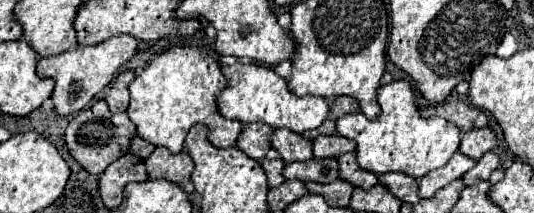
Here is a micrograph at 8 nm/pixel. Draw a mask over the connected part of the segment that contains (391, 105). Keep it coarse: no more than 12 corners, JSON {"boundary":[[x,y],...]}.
{"boundary":[[410,82],[380,86],[378,120],[336,120],[374,174],[422,178],[458,150],[460,130],[422,118]]}

